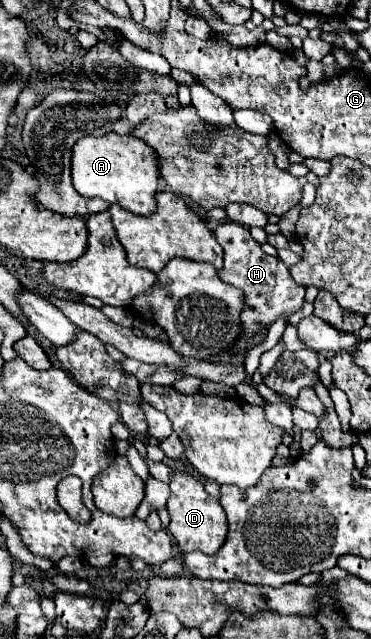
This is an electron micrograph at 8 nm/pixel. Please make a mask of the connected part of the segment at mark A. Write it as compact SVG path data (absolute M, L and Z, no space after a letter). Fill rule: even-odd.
M107 133L103 137L83 137L73 145L73 155L71 155L71 177L73 177L73 187L77 189L79 195L83 197L99 197L107 203L117 203L125 211L131 211L135 215L149 215L155 211L155 193L157 193L157 155L155 151L143 143L141 139L133 135L117 135L117 133Z

